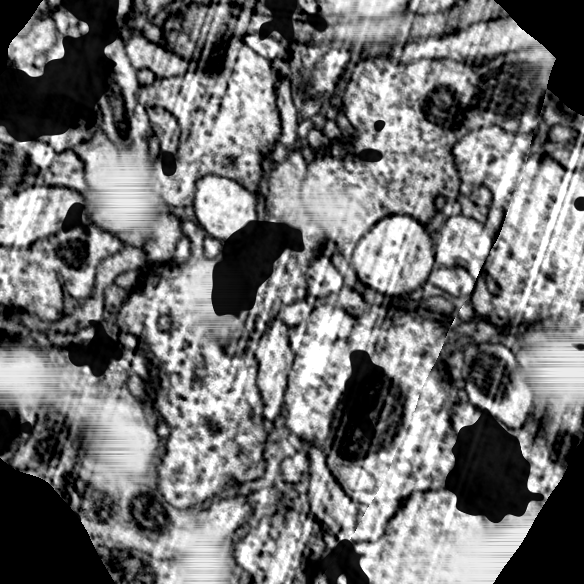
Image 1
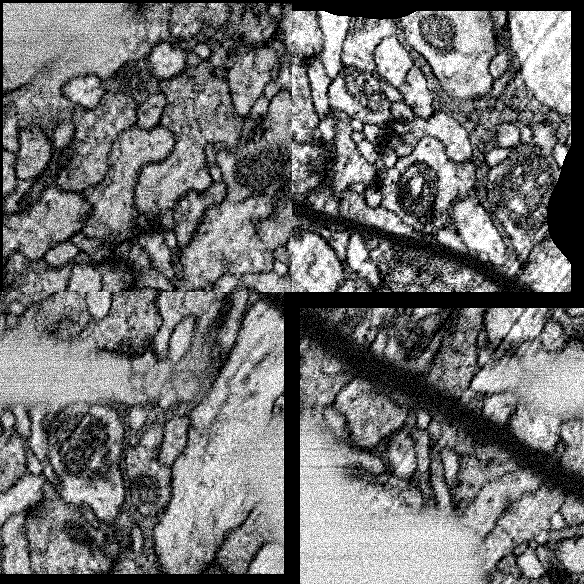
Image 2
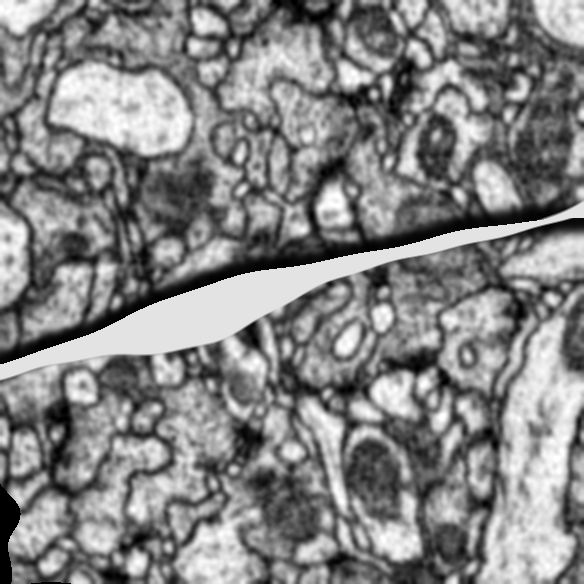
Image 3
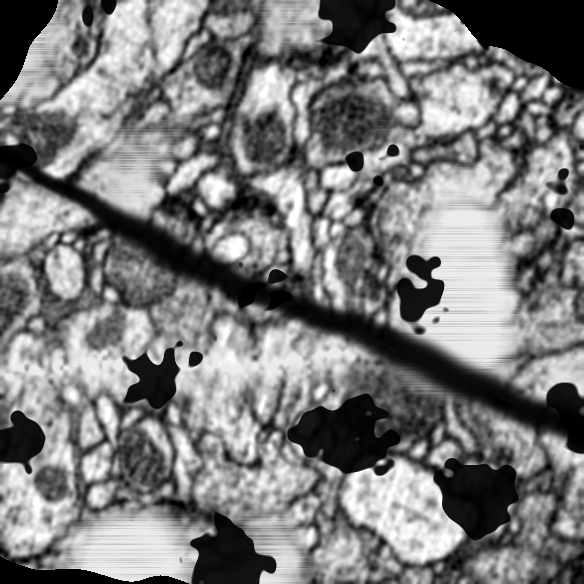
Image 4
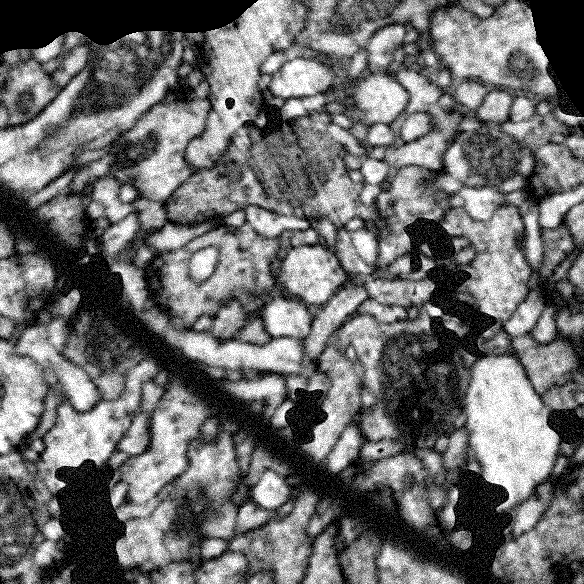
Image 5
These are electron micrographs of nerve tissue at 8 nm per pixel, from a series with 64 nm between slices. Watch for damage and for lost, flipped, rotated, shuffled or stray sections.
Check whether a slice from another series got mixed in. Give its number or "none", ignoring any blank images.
1

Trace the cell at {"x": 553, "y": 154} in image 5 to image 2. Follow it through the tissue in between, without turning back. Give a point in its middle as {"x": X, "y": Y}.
{"x": 299, "y": 29}

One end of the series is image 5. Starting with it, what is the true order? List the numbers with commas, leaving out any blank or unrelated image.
5, 4, 3, 2

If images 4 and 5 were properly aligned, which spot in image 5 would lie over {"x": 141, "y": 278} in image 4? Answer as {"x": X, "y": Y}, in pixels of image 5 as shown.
{"x": 309, "y": 151}

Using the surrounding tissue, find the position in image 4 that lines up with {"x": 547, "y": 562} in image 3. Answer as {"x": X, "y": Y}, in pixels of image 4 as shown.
{"x": 131, "y": 17}

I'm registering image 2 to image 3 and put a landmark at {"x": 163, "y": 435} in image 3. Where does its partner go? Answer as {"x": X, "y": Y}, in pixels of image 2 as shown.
{"x": 167, "y": 124}

